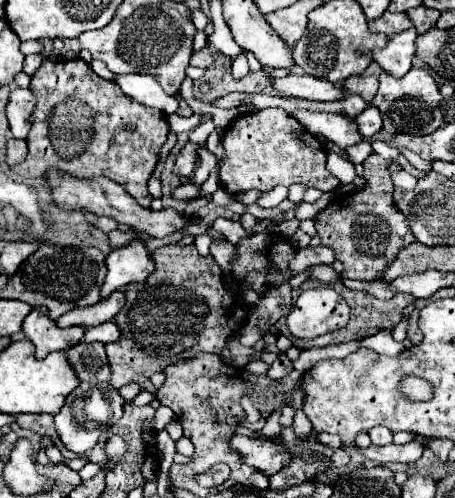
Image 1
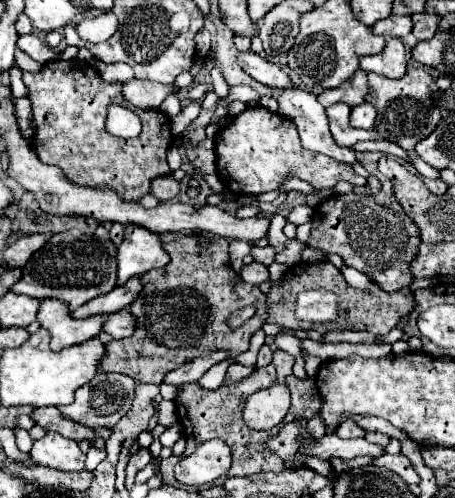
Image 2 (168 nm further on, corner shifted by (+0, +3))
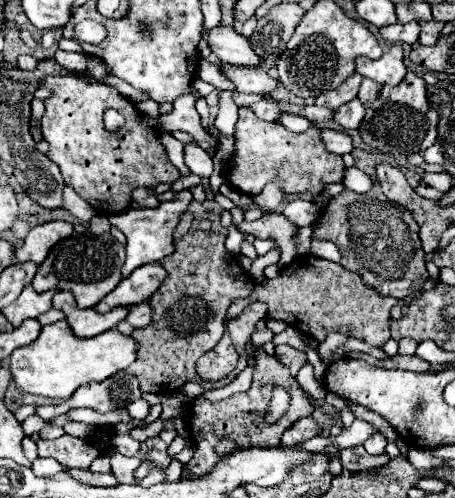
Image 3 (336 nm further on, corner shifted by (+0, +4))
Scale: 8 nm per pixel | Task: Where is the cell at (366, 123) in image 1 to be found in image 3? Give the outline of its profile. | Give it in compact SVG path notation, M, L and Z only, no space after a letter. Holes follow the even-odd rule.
M355 98L337 110L333 120L343 128L359 128L363 118L365 118L365 106Z

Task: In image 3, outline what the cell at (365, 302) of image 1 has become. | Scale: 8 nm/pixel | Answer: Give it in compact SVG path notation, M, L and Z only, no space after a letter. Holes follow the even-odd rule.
M311 254L297 256L293 264L279 270L277 278L255 284L249 300L265 302L269 306L269 318L283 320L289 326L295 324L297 330L307 332L307 336L319 342L325 340L325 334L335 330L371 346L381 346L391 338L391 332L385 336L385 326L389 326L389 310L397 304L397 300L369 288L355 272Z

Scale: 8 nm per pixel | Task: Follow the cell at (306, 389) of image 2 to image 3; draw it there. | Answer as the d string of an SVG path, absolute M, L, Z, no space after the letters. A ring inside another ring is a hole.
M263 350L257 352L257 364L255 364L255 372L253 372L253 386L251 390L243 392L243 394L235 394L227 400L221 402L209 402L203 396L195 398L191 402L191 420L189 420L189 432L191 432L191 440L195 444L195 454L193 458L183 466L183 470L187 470L187 480L197 478L199 474L209 474L211 468L221 462L223 458L215 452L215 446L223 440L229 438L235 442L237 450L247 450L247 448L277 448L281 434L299 418L311 416L313 414L313 406L307 400L307 394L301 390L301 386L297 384L297 380L289 374L289 370L275 358L275 356L267 356ZM281 380L281 386L285 390L289 390L291 394L291 406L289 410L283 414L283 418L277 424L267 424L263 422L263 412L267 408L269 396L271 396L271 388L275 382Z

